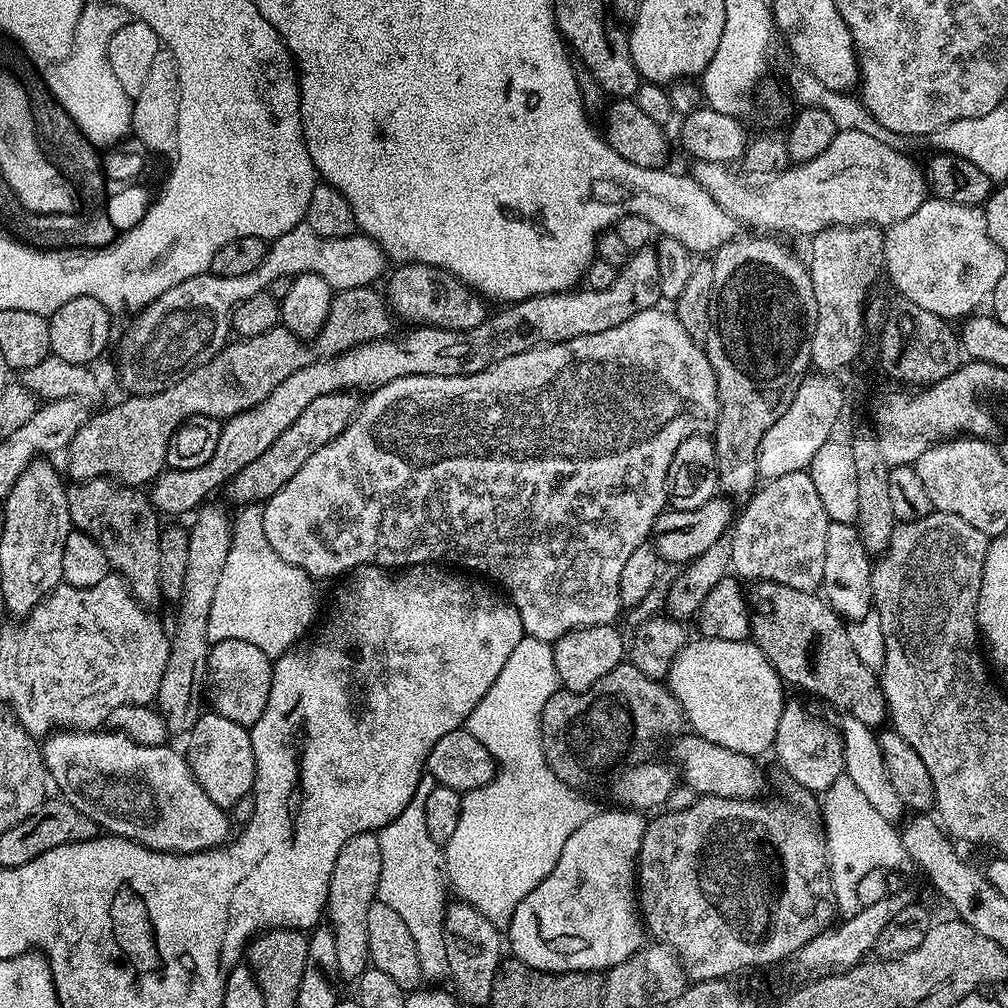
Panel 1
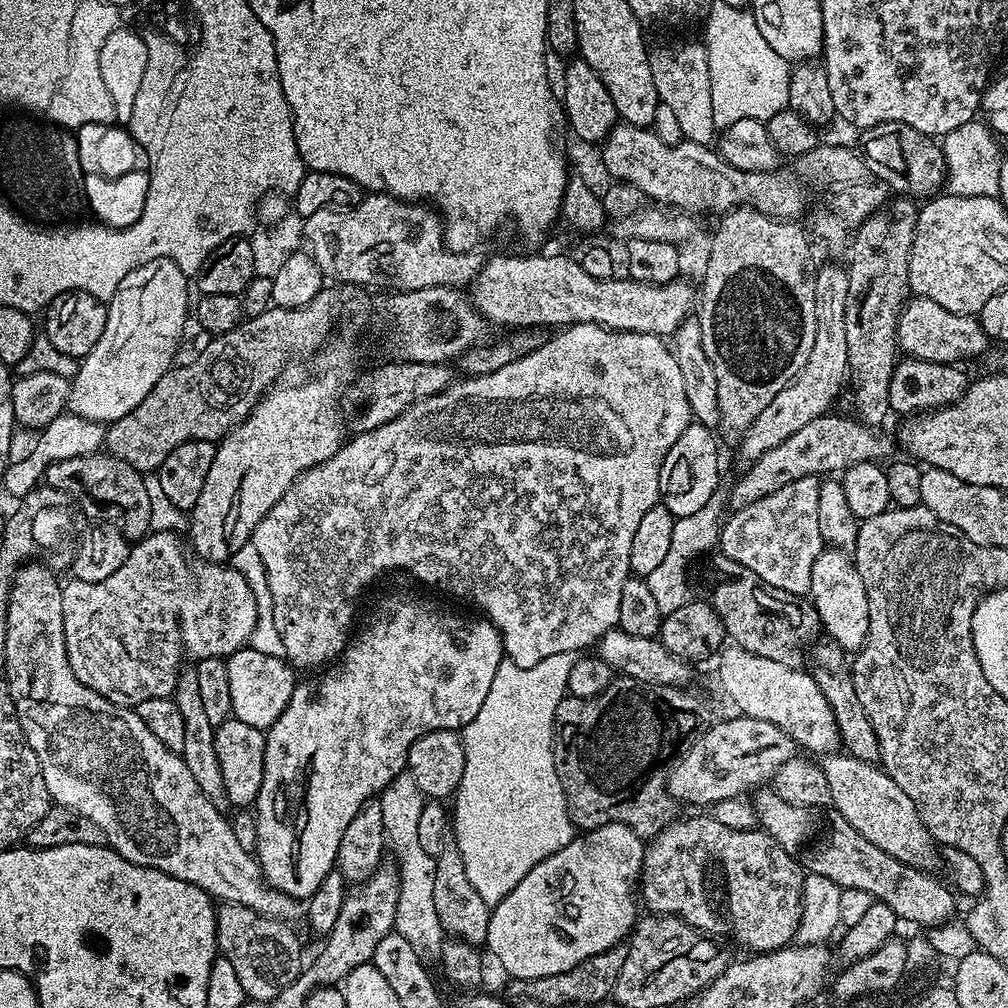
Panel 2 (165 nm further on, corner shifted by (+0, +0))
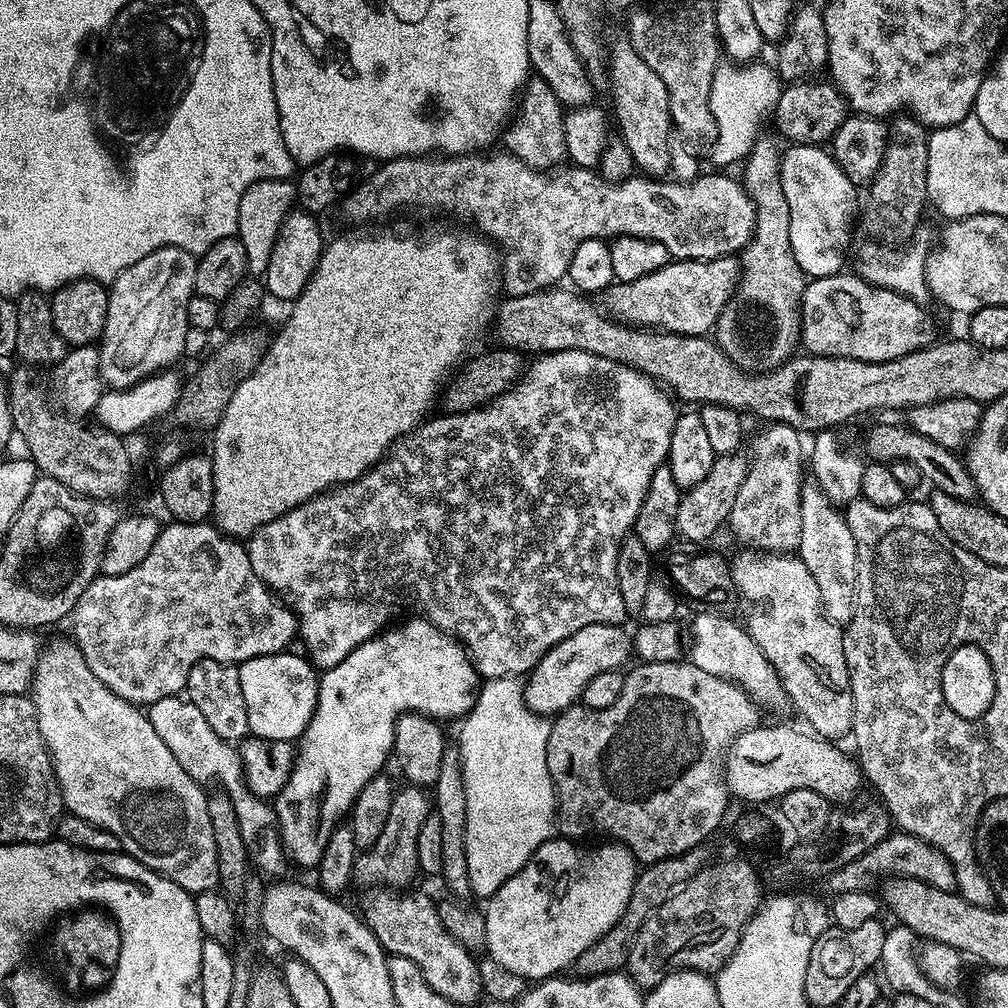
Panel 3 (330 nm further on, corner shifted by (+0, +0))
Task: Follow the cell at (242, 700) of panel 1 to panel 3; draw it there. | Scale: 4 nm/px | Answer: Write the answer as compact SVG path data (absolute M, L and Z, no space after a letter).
M291 651L275 652L269 656L255 656L239 665L242 698L246 698L246 718L251 735L267 740L299 741L316 709L318 698L318 672L303 655L291 656Z

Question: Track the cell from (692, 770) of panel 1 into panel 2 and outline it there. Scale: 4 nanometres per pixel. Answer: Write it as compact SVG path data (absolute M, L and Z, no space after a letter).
M772 786L761 787L755 796L759 827L773 836L786 850L786 854L794 857L800 867L811 875L830 878L840 888L866 890L873 901L890 906L890 910L894 910L901 921L924 924L925 929L949 923L953 919L956 900L948 884L939 884L931 876L932 872L923 867L903 864L898 862L898 858L878 850L874 842L862 838L862 834L858 834L858 830L854 830L854 826L850 826L850 822L846 822L846 818L842 818L835 808L794 806L783 800Z

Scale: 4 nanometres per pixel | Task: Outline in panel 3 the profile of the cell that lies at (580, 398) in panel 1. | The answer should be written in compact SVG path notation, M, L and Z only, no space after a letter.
M586 350L545 352L535 360L529 370L527 367L520 383L497 400L482 408L473 408L471 412L454 412L429 419L415 432L409 432L385 459L363 476L307 500L305 504L274 518L274 522L266 522L266 526L247 537L246 547L254 574L258 574L260 581L267 584L273 593L285 592L288 595L286 604L296 615L299 639L304 639L308 647L307 659L317 669L338 666L338 662L362 646L362 642L385 631L397 618L412 613L429 620L452 639L459 640L473 667L485 681L503 676L520 678L531 672L553 646L570 638L574 630L595 624L620 626L625 623L624 619L629 619L630 613L622 602L622 594L618 594L618 546L620 540L633 531L654 470L667 461L678 415L677 405L673 397L649 376L613 360L598 358L598 354L586 354Z

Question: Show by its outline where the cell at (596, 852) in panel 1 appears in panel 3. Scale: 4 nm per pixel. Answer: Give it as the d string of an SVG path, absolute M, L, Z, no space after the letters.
M553 838L547 840L542 846L538 846L538 850L529 858L522 866L522 870L518 870L514 876L508 879L500 889L487 901L488 908L483 909L486 918L486 952L494 962L502 962L502 966L506 966L506 970L514 970L514 974L523 976L525 981L539 982L563 973L565 970L571 969L575 965L576 960L582 954L582 950L586 950L594 942L598 942L598 938L602 938L602 934L606 934L606 930L610 930L610 926L614 926L614 922L618 922L618 918L622 918L622 914L626 910L626 902L632 893L632 887L638 875L638 861L631 852L621 844L615 842L604 842L601 848L579 848L579 843L573 842L568 838Z

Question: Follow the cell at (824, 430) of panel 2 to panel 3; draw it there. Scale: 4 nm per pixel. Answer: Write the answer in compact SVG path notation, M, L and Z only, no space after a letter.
M896 424L878 425L868 438L869 453L867 452L867 455L876 462L891 462L893 460L914 462L914 466L918 466L921 477L927 483L929 480L935 491L950 494L950 498L958 498L969 502L975 501L978 496L976 483L968 473L967 463L957 453L938 446L938 442L930 442L930 438L913 432L911 427L903 427L899 428Z

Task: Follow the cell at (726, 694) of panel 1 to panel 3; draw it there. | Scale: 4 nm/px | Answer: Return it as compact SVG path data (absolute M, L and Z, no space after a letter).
M615 624L582 626L582 630L574 630L570 638L553 646L523 681L524 703L530 711L543 718L555 717L583 697L590 678L619 669L620 663L630 656L630 636L624 630Z

